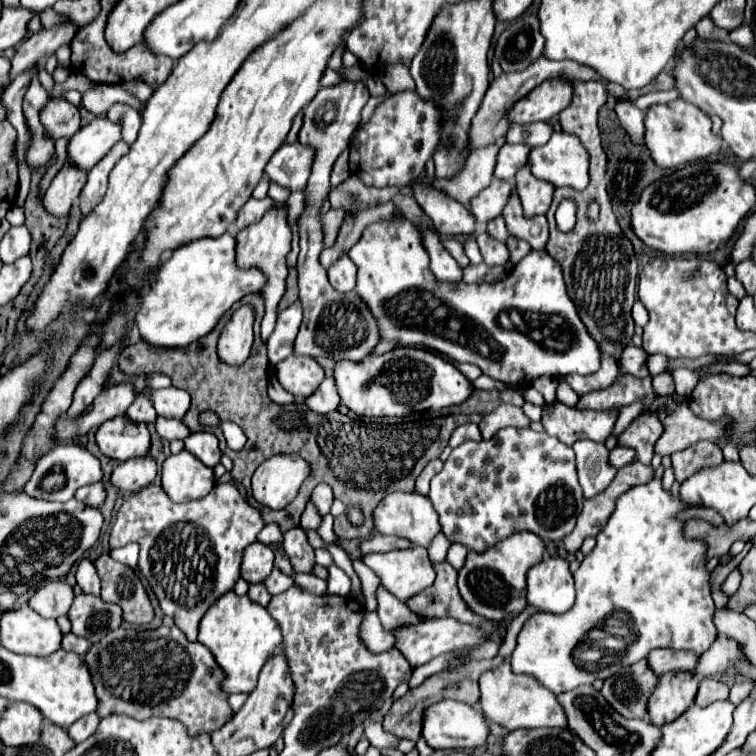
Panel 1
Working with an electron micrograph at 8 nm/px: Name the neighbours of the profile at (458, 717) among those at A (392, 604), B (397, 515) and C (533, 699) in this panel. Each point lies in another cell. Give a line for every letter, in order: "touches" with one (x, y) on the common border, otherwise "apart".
A: apart
B: apart
C: touches (483, 712)

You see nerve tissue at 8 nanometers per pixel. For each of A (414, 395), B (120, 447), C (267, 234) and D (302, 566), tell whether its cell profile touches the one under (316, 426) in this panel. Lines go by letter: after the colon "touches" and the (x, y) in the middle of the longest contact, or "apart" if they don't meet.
A: touches (393, 417)
B: apart
C: touches (262, 317)
D: touches (291, 527)

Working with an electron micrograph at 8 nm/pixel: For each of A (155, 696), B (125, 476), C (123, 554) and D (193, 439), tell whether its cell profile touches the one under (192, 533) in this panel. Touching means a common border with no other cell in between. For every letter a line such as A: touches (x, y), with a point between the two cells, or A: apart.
A: touches (185, 633)
B: touches (145, 486)
C: touches (127, 544)
D: apart

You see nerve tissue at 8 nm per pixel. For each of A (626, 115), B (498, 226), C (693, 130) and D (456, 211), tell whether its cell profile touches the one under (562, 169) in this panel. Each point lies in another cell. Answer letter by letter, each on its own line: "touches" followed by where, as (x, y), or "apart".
A: apart
B: apart
C: apart
D: apart

